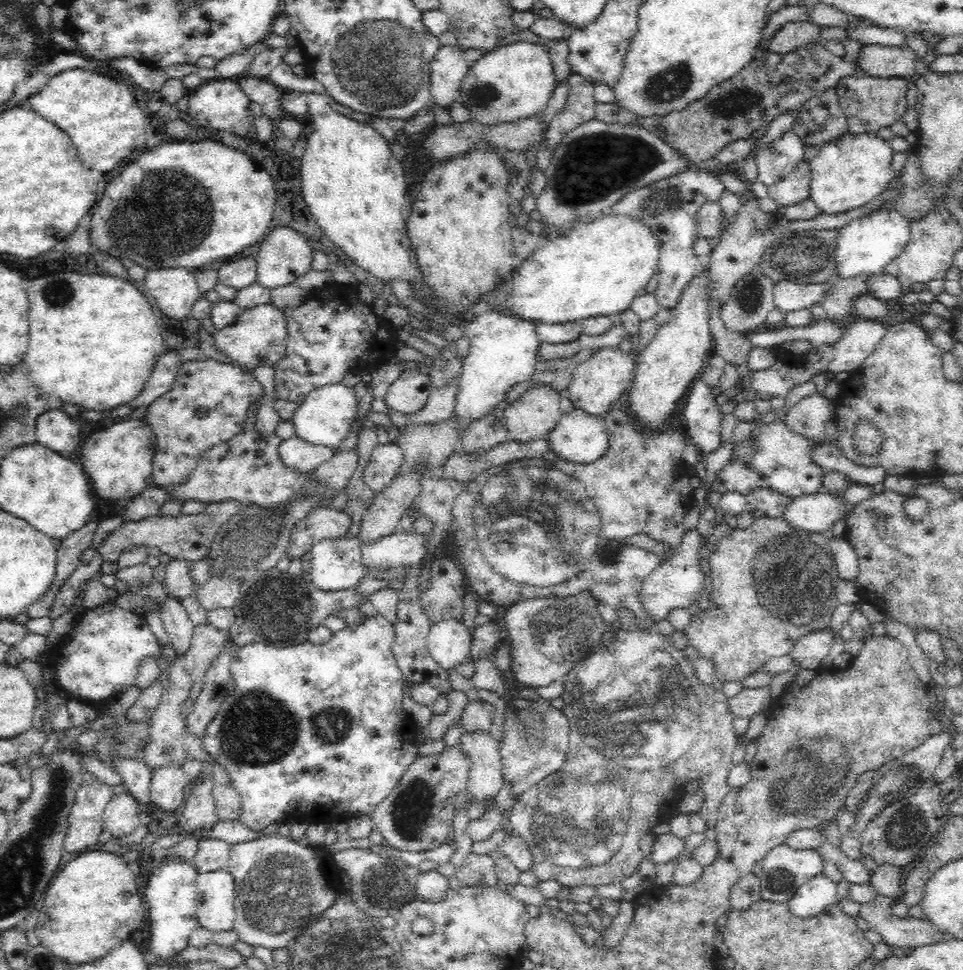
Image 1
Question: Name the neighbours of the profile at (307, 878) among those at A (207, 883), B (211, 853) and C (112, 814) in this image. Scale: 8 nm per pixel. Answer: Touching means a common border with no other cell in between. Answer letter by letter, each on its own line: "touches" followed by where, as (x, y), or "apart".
A: touches (235, 896)
B: touches (228, 856)
C: apart

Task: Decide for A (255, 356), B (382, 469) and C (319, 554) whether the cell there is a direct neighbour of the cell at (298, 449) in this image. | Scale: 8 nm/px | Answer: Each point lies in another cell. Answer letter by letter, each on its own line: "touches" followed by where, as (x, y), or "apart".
A: apart
B: apart
C: apart

